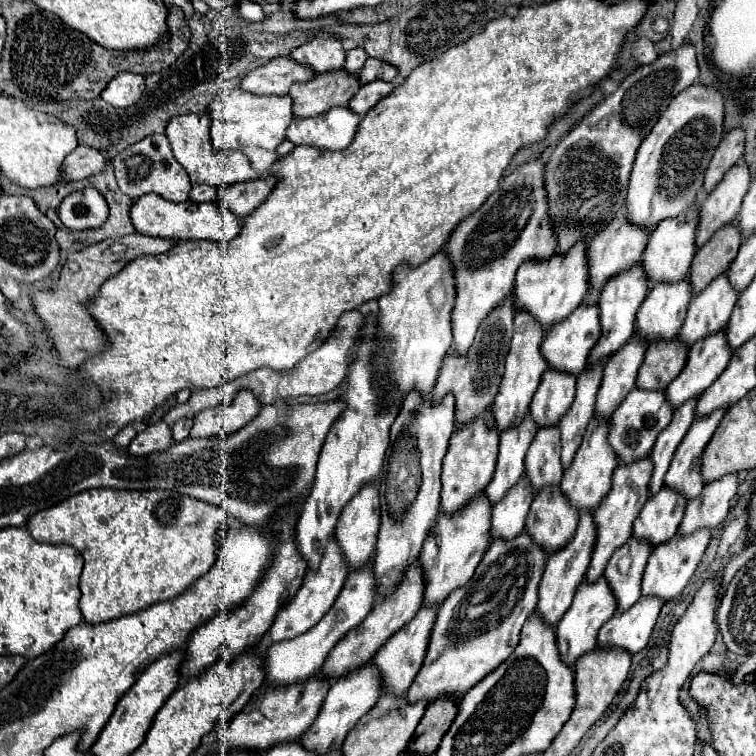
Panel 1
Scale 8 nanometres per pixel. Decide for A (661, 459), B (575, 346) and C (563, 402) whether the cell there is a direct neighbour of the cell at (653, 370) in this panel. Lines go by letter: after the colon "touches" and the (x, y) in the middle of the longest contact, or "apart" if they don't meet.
A: apart
B: apart
C: apart

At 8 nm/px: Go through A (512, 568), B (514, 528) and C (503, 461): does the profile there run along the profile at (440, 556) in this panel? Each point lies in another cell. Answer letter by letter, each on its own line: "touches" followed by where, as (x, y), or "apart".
A: touches (470, 578)
B: touches (489, 523)
C: touches (487, 500)

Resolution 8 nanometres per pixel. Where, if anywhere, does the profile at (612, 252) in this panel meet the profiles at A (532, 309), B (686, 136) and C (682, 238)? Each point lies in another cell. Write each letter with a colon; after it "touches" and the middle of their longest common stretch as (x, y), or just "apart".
A: touches (587, 274)
B: touches (634, 224)
C: touches (644, 248)

